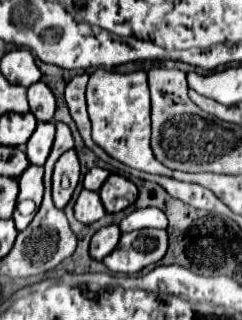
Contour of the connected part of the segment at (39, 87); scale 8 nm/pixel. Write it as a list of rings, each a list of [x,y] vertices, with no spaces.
[[[36,82],[28,88],[28,102],[30,102],[30,112],[42,120],[42,122],[50,122],[54,116],[54,94],[52,90],[44,84],[44,82]]]

